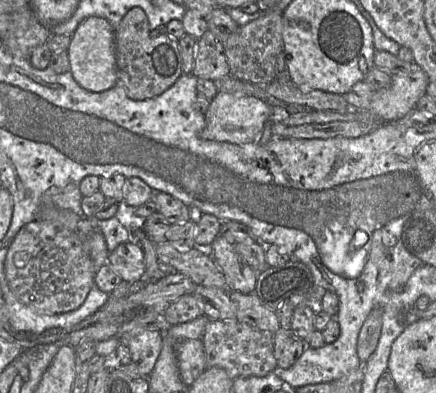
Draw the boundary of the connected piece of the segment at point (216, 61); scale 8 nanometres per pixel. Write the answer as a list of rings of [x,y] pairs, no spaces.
[[[209,29],[197,40],[192,74],[196,78],[211,81],[231,77],[223,43],[218,41]]]

